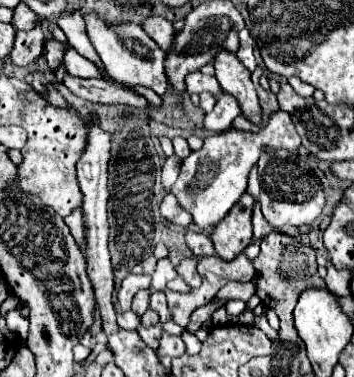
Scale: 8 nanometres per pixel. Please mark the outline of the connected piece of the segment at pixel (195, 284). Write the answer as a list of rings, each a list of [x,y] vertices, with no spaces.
[[[185,258],[185,260],[181,260],[181,264],[177,266],[177,272],[179,272],[179,276],[191,286],[191,288],[199,288],[199,276],[197,276],[197,270],[195,270],[195,262],[197,262],[199,258]]]

